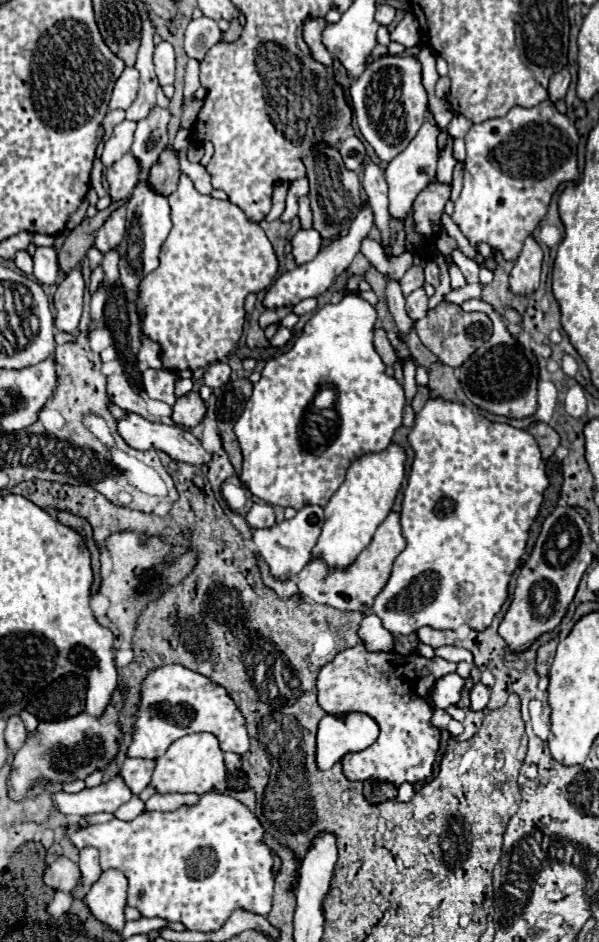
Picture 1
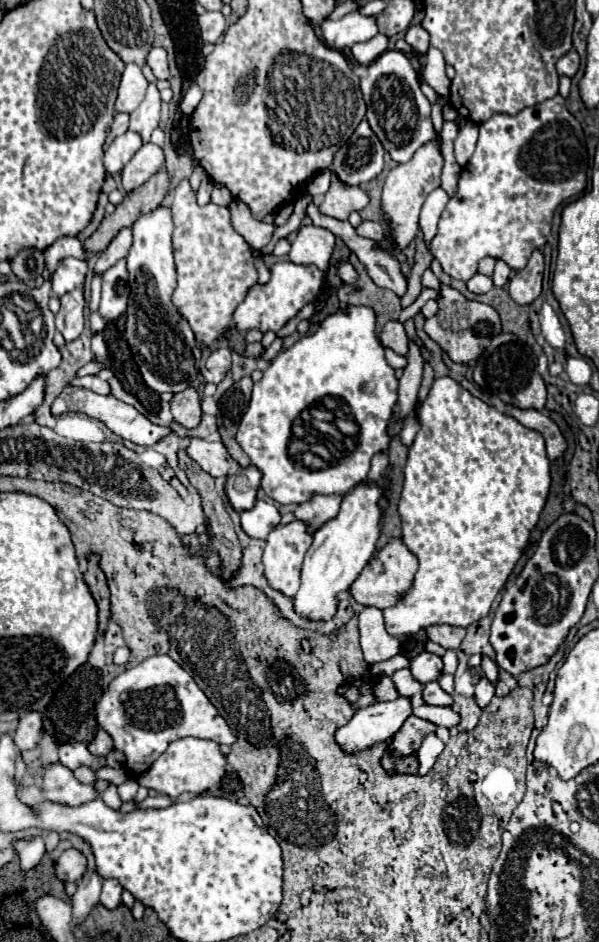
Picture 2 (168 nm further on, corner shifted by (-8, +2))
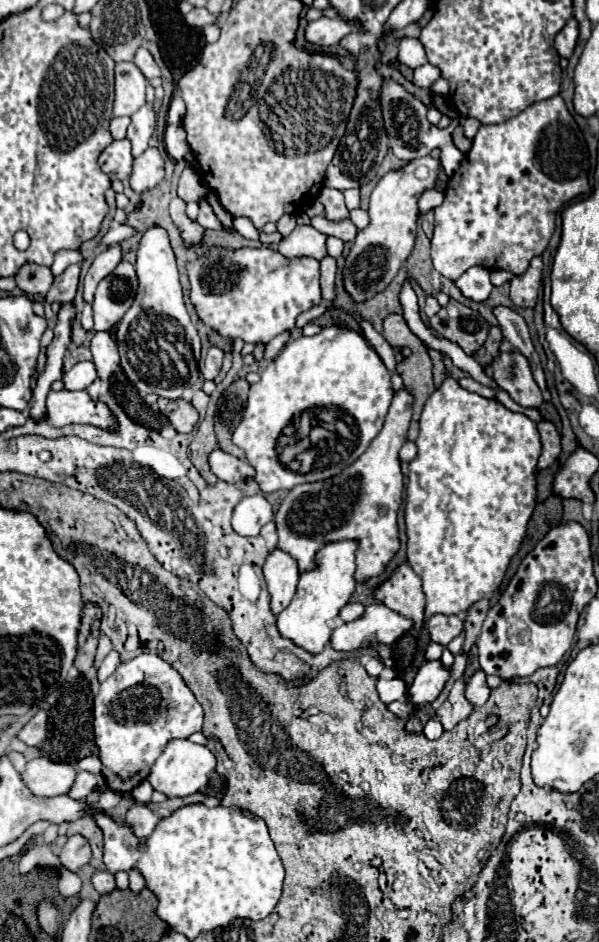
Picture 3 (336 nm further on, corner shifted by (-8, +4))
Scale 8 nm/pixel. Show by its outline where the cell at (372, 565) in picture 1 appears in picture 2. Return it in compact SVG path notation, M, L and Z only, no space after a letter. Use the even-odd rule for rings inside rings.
M392 538L390 542L386 542L378 554L366 564L366 568L360 572L360 576L352 582L352 588L348 588L350 596L362 604L362 606L376 606L376 608L388 608L392 604L396 604L398 596L402 592L406 592L414 580L418 568L418 560L416 556L406 548L406 544L402 542L402 538Z

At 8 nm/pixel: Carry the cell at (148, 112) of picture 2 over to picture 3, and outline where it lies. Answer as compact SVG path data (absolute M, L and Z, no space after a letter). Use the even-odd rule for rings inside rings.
M144 104L132 116L132 124L128 126L128 140L132 142L132 156L134 158L138 158L148 148L148 140L154 132L154 126L156 126L156 114L150 104Z

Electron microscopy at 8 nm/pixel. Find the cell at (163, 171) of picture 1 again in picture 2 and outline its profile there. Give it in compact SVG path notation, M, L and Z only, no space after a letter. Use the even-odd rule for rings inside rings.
M160 170L146 184L128 192L124 196L124 202L116 206L114 214L104 216L100 228L88 240L84 240L84 250L88 254L102 252L120 228L132 226L142 212L158 208L166 198L166 190L170 190L170 174L166 170Z

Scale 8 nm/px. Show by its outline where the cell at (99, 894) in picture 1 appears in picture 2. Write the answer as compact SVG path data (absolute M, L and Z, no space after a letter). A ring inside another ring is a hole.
M104 880L100 904L104 904L104 908L118 908L122 904L122 890L124 888L118 880Z

